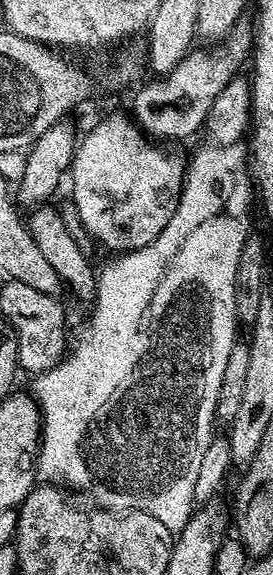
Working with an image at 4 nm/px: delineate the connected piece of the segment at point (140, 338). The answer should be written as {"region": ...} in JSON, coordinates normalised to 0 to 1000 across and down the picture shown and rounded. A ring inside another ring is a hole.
{"region":[[[762,249],[751,259],[733,259],[707,270],[703,280],[685,282],[681,299],[674,303],[674,323],[659,334],[659,351],[637,367],[637,374],[623,374],[623,388],[608,388],[608,395],[593,395],[593,402],[579,409],[579,416],[553,419],[535,430],[516,433],[487,433],[480,440],[462,440],[429,445],[425,456],[414,461],[396,461],[359,475],[359,487],[352,490],[352,515],[344,518],[344,532],[352,539],[337,544],[337,567],[322,572],[322,581],[311,586],[293,586],[271,595],[271,605],[293,614],[293,621],[271,619],[260,612],[245,616],[194,642],[172,642],[165,649],[143,650],[125,663],[125,697],[147,706],[154,720],[154,758],[147,762],[147,786],[139,790],[139,823],[147,823],[165,838],[216,840],[234,847],[260,847],[278,850],[322,850],[322,857],[337,864],[352,864],[348,877],[385,885],[414,889],[495,889],[505,892],[531,892],[535,896],[564,896],[564,903],[579,903],[579,910],[593,910],[612,920],[656,923],[681,917],[681,910],[711,890],[711,838],[725,833],[725,812],[740,812],[740,791],[755,791],[755,777],[777,769],[784,748],[777,739],[791,732],[791,703],[799,701],[799,673],[813,673],[813,645],[828,645],[828,624],[842,624],[842,610],[853,600],[868,598],[872,586],[864,586],[864,572],[872,574],[872,560],[861,548],[861,473],[872,468],[872,450],[883,449],[886,430],[897,416],[916,407],[923,391],[923,343],[930,350],[930,310],[916,299],[916,266],[890,250],[868,249],[857,252],[799,252],[788,249]]]}

